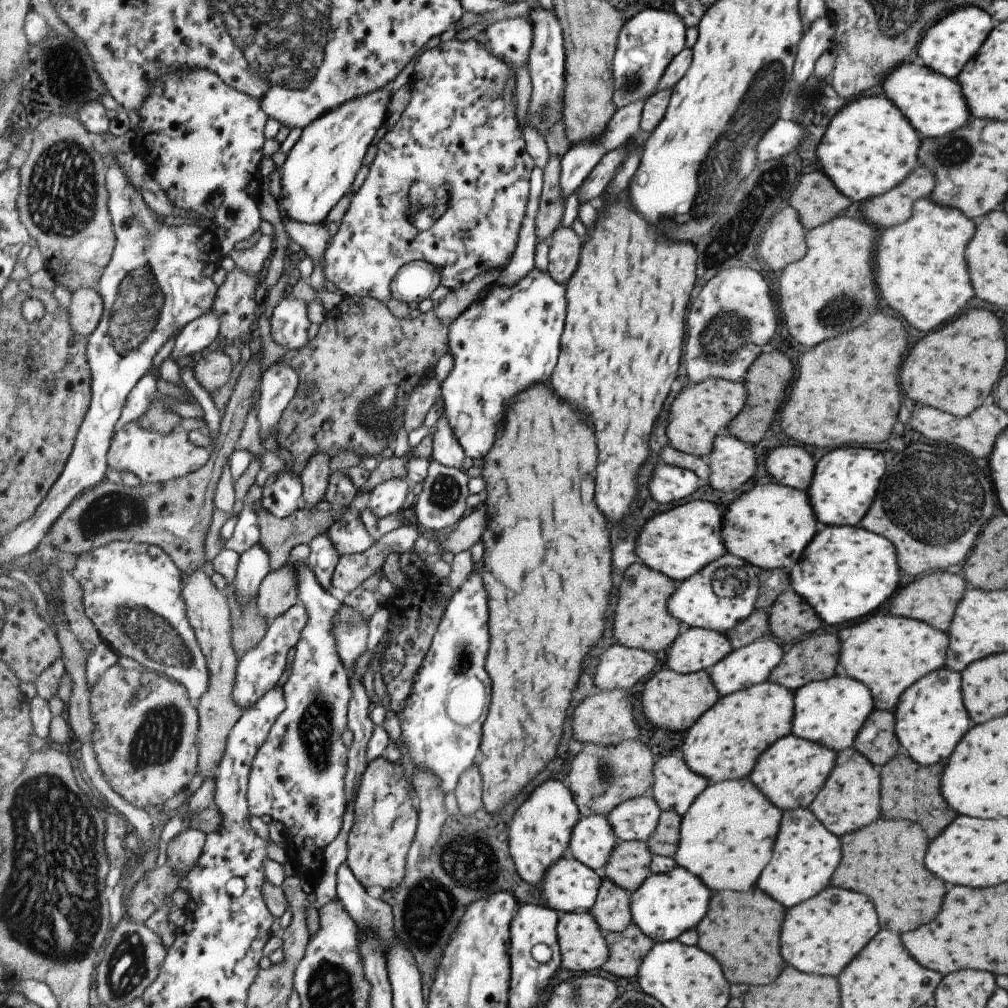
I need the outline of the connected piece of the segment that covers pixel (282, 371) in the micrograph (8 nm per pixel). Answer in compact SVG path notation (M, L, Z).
M275 362L264 371L258 402L263 439L277 430L277 424L283 423L283 416L295 398L299 385L299 373L287 363Z

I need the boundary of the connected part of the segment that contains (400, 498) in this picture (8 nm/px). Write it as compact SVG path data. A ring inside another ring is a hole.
M392 478L374 488L367 508L375 514L376 518L395 514L402 510L403 504L407 500L407 494L411 490L406 478Z

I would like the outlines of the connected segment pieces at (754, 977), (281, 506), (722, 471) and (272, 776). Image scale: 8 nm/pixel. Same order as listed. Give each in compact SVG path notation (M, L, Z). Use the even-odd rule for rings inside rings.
M757 888L735 894L715 894L706 917L698 924L700 939L697 945L718 959L732 983L766 985L773 982L785 966L779 956L785 911L782 904Z
M283 471L267 477L263 486L261 502L265 509L276 517L287 518L299 510L299 500L304 496L304 484L301 474Z
M721 431L709 455L709 486L721 492L737 490L755 470L755 454L749 443Z
M300 560L297 562L291 562L296 566L298 573L298 591L299 602L305 603L308 610L309 620L305 630L303 630L300 641L296 644L296 653L294 654L294 660L292 662L292 671L290 677L284 686L284 695L287 701L287 708L283 711L281 717L275 722L269 738L265 741L265 744L261 746L259 752L254 758L254 765L250 774L250 781L248 784L248 805L250 806L250 814L253 817L269 815L272 820L283 823L287 828L287 851L288 860L293 866L294 874L304 880L315 881L321 874L321 864L325 860L325 848L339 836L341 828L343 828L343 816L345 816L345 808L347 808L348 802L346 797L346 774L348 771L349 754L345 744L343 744L343 732L349 725L349 712L350 702L354 698L354 690L352 689L351 674L348 668L345 666L338 651L338 638L334 633L334 622L342 610L342 598L337 593L331 593L323 588L322 583L318 581L317 575L312 571L306 560Z

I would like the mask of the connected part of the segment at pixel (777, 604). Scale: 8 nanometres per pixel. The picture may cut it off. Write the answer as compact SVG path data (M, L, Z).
M791 588L779 594L766 611L768 629L775 638L795 640L805 634L816 634L823 627L811 606Z

